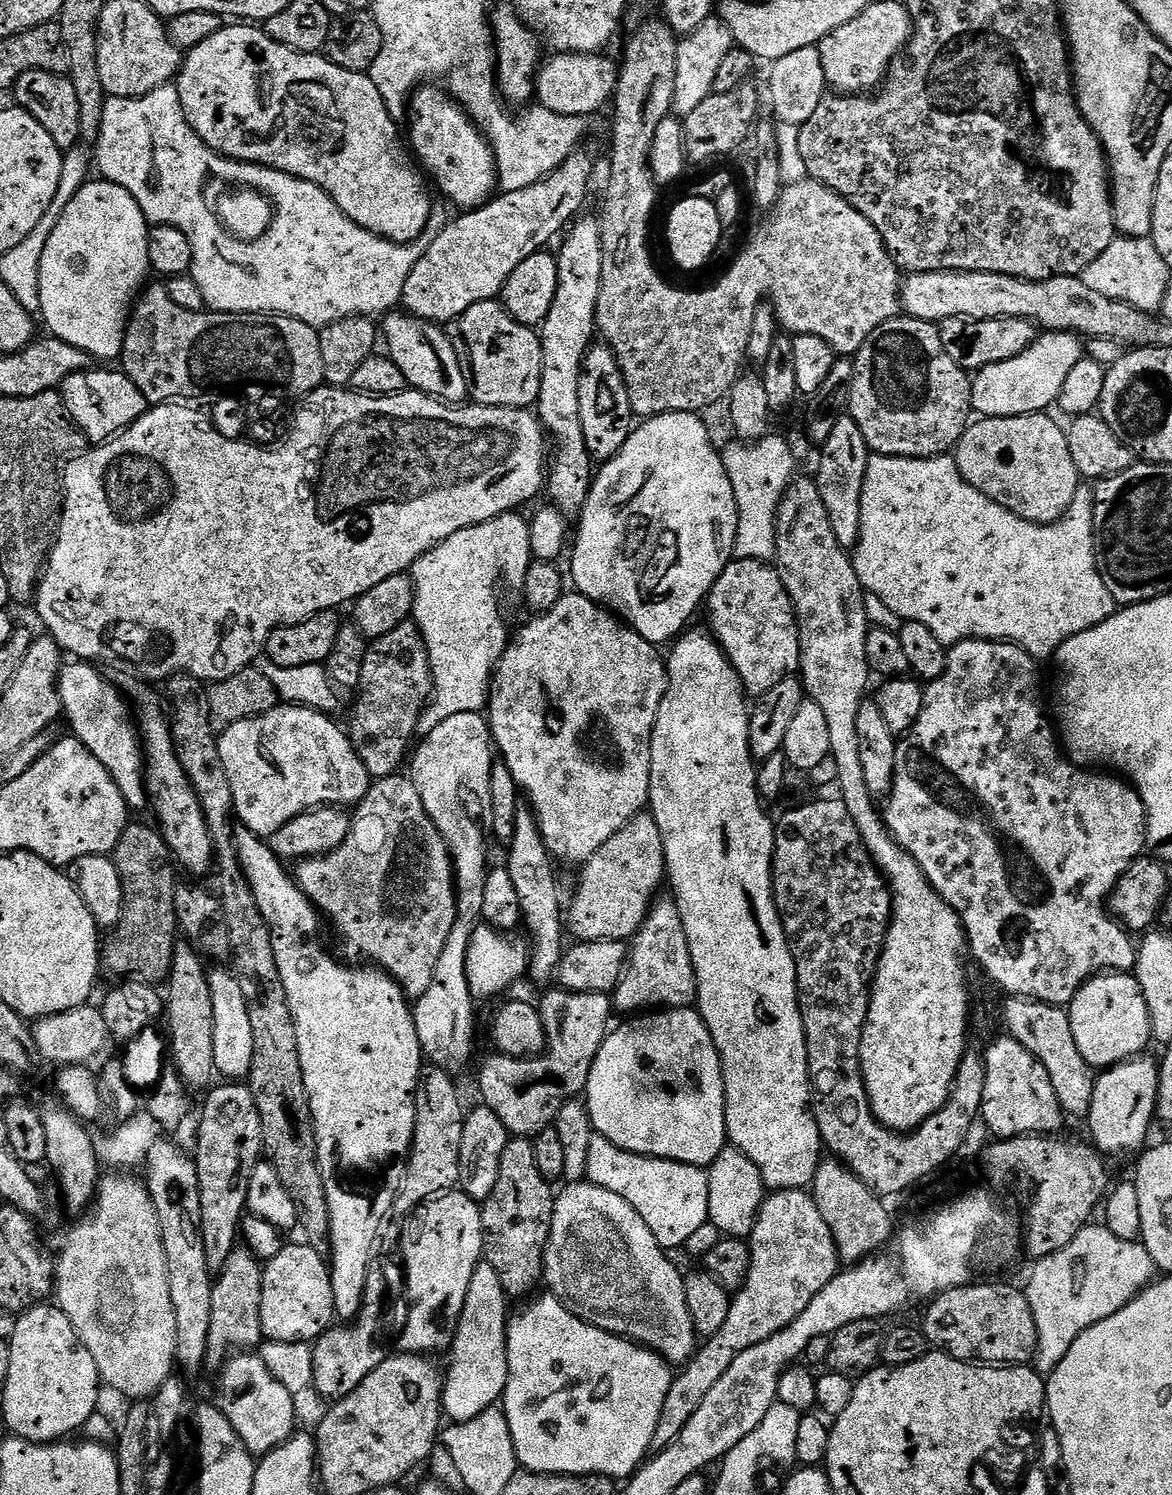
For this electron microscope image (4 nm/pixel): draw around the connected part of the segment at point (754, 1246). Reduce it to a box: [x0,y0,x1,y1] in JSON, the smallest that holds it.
[653,1188,842,1453]

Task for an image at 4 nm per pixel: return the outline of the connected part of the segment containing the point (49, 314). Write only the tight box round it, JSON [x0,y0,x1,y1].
[38,178,150,362]

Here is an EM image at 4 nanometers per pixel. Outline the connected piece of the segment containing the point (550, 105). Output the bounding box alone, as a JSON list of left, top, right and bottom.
[535,52,618,118]

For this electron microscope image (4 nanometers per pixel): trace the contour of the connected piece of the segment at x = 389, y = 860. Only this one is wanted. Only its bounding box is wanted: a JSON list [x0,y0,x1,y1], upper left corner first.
[294,622,456,998]

